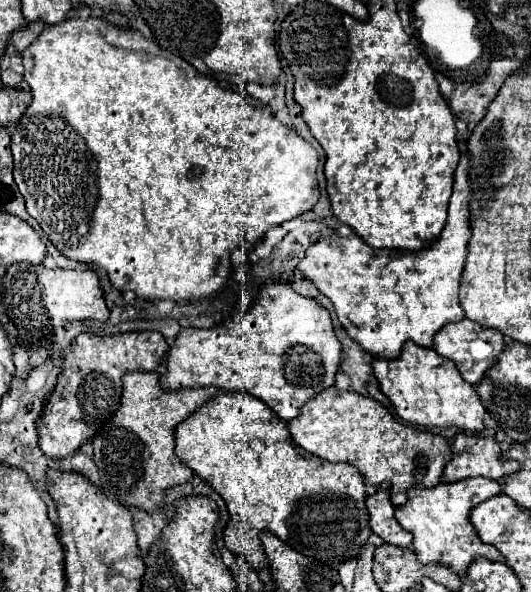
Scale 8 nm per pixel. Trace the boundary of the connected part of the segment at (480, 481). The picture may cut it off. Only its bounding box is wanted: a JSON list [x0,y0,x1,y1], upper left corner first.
[395,476,501,576]

